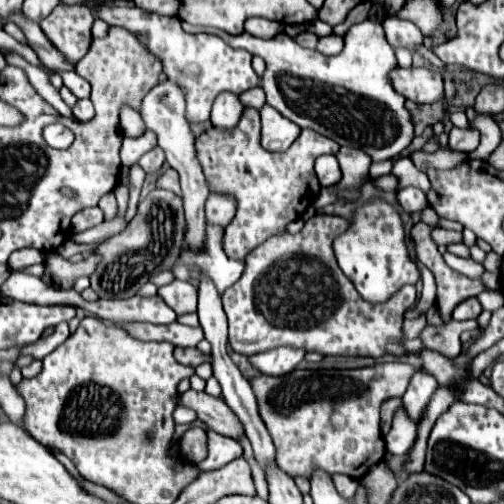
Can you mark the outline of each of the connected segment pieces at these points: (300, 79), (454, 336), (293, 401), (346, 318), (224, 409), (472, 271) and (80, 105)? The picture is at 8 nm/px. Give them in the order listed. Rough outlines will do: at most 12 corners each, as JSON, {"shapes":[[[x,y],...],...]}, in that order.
{"shapes":[[[379,22],[323,56],[283,32],[231,36],[265,60],[267,104],[373,162],[411,144]],[[477,320],[427,326],[425,348],[449,358],[461,352],[461,332],[475,330]],[[419,368],[249,378],[291,478],[361,480]],[[313,216],[223,294],[241,354],[397,356],[415,286],[365,302]],[[187,390],[179,402],[201,422],[239,442],[243,424],[223,398]],[[445,252],[445,262],[455,270],[477,278],[483,272],[475,260]],[[79,100],[73,106],[77,120],[91,120],[95,116],[93,102]]]}

